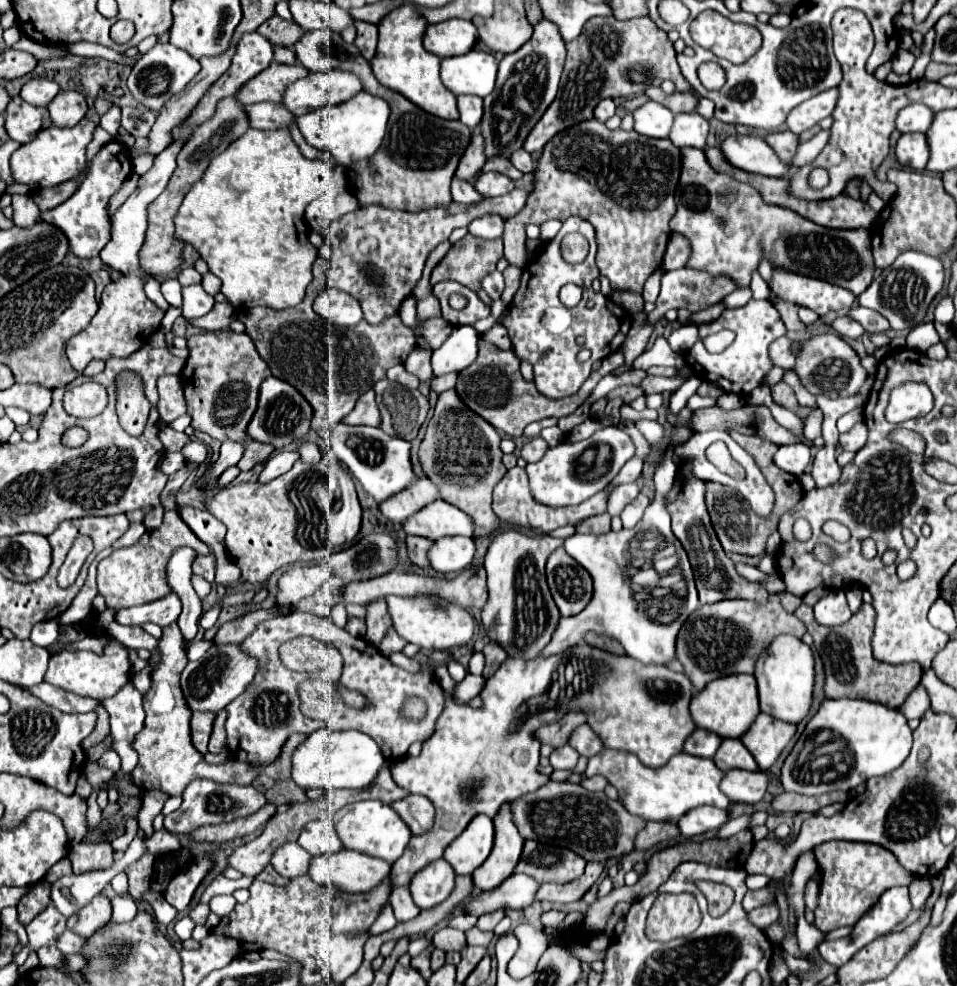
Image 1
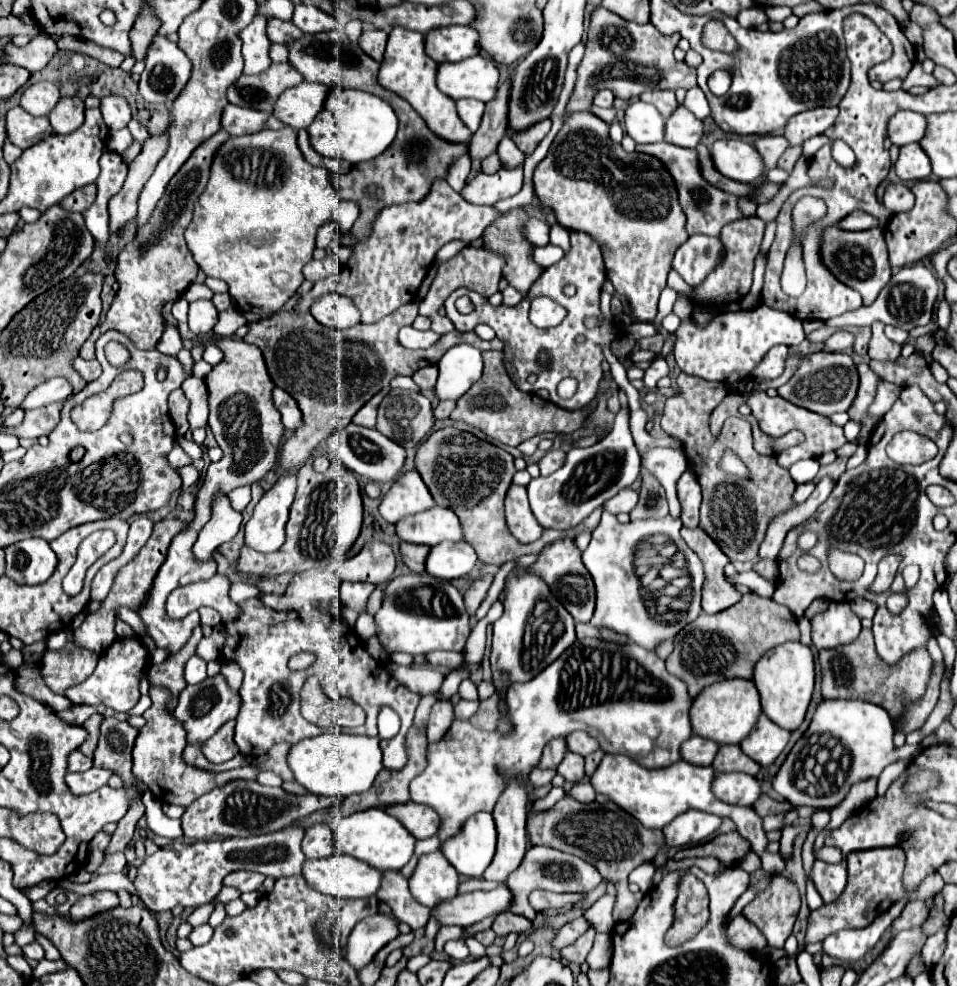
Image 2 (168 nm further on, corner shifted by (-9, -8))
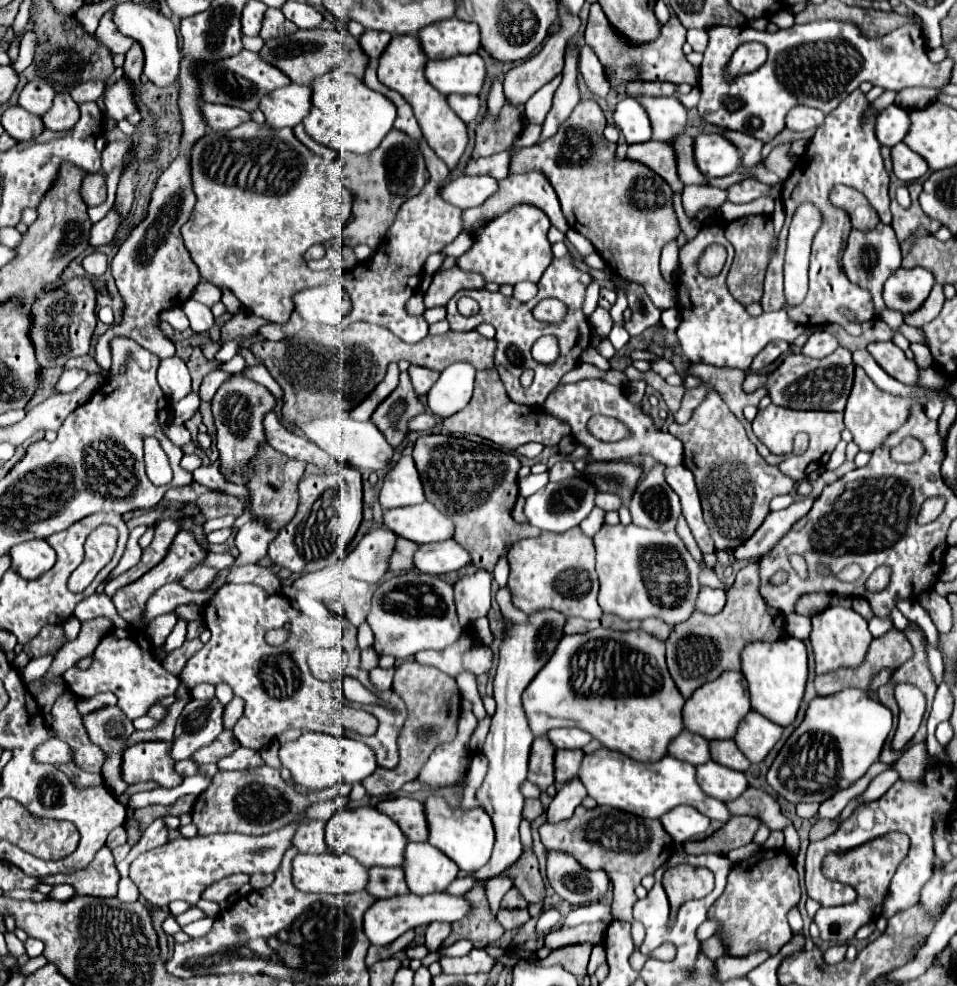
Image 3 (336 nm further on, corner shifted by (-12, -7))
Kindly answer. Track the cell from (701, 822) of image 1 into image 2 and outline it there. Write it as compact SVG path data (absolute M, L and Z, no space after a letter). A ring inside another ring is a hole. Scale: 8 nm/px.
M699 810L681 812L673 822L669 822L663 828L665 846L655 856L655 860L653 860L655 866L661 868L667 862L671 848L703 842L709 834L713 834L719 828L719 824L721 824L721 818L715 814L707 814L707 812L699 812Z

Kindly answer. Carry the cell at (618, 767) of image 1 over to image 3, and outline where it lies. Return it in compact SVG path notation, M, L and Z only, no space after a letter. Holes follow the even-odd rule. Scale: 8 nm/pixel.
M602 747L584 757L580 767L580 779L588 789L588 795L594 797L598 805L610 805L628 813L636 813L638 817L658 819L676 805L692 805L706 817L718 819L722 823L730 821L732 817L726 803L708 797L700 789L696 781L696 767L672 755L666 755L656 763L638 763L620 751L610 751Z

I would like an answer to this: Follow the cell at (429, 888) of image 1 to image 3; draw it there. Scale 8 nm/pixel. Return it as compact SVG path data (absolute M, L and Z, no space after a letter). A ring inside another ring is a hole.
M408 843L404 873L408 889L414 895L446 891L456 879L458 867L430 843Z

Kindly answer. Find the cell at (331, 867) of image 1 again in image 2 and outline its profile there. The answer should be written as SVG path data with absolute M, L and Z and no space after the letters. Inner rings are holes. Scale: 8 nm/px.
M333 852L329 858L317 858L317 860L305 860L303 864L303 878L309 882L309 886L321 894L331 894L337 898L369 898L375 896L379 884L381 884L381 870L369 866L367 862L361 862L353 856Z

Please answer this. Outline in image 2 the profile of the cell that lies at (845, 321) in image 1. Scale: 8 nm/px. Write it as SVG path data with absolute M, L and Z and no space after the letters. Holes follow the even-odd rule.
M837 330L823 342L823 352L847 352L853 346L853 334L847 330Z

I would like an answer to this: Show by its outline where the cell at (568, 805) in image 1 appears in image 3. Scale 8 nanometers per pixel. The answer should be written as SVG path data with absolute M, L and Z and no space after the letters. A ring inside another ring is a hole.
M578 805L574 815L560 823L544 823L540 839L546 849L558 849L574 855L586 869L604 869L614 883L612 915L618 921L632 921L632 907L636 903L634 889L642 875L656 871L672 855L672 839L656 819L642 819L614 807L586 809Z

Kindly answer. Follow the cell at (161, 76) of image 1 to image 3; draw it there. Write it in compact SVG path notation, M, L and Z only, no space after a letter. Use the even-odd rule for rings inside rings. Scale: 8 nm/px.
M128 1L128 3L118 3L114 7L114 23L116 27L126 33L128 37L136 39L146 55L146 63L144 63L144 75L156 85L156 87L168 87L174 85L178 81L178 73L180 73L180 59L182 53L178 49L178 37L176 37L176 29L174 25L158 11L146 9L140 3Z

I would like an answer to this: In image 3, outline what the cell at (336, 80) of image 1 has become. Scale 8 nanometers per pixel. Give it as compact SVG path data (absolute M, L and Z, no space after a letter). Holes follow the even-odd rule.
M296 83L276 89L260 101L260 109L266 115L266 123L276 129L294 127L302 123L308 113L308 105L312 105L310 87Z

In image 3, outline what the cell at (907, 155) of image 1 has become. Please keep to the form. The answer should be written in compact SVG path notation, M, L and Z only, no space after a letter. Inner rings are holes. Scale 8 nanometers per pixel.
M898 143L892 147L892 163L894 175L900 181L916 181L928 173L928 163L918 153L914 153L906 143Z

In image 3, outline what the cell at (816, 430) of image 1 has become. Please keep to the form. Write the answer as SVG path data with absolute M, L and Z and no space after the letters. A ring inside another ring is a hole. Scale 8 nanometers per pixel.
M768 405L766 409L760 409L756 419L752 421L754 427L754 435L776 455L784 455L792 451L792 441L794 435L798 431L808 433L810 437L810 445L806 449L806 453L796 455L792 459L786 459L780 463L782 473L790 475L794 481L802 481L808 477L808 473L816 471L818 467L826 465L826 461L830 459L832 451L836 449L836 445L840 443L840 433L844 431L844 421L842 421L842 413L830 413L830 411L796 411L796 409L784 409L778 405Z

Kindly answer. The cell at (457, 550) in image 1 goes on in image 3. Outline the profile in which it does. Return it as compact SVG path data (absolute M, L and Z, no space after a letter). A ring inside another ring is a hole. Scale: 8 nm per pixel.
M454 539L420 545L414 555L414 565L418 571L428 575L444 575L458 571L470 563L470 553L462 549Z

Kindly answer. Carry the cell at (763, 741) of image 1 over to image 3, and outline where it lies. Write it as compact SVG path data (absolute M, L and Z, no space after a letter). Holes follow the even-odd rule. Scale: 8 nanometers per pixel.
M750 711L740 723L734 741L742 749L742 753L750 759L750 763L760 763L780 741L782 731L784 729L780 725L772 723L770 719L756 711Z

